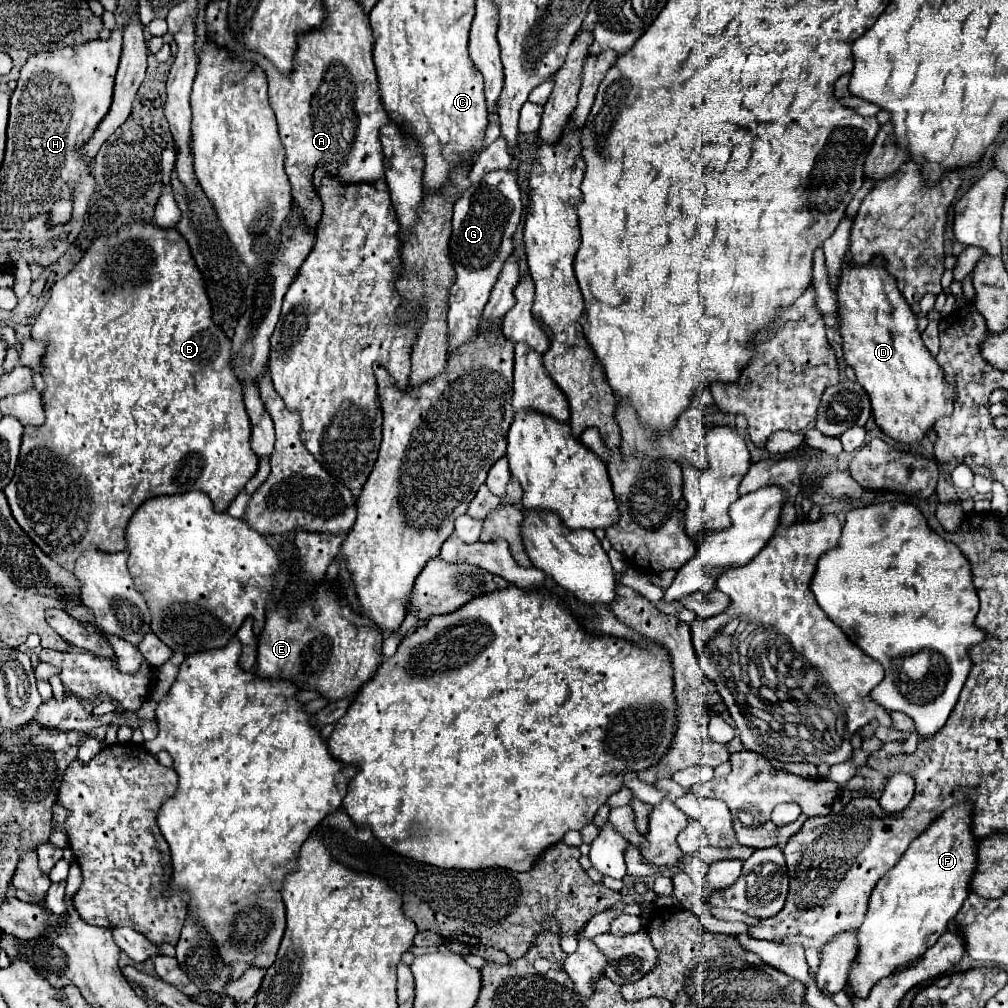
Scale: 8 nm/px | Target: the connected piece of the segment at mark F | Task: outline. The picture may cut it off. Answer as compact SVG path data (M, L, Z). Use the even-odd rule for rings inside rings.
M968 803L950 807L910 843L902 859L876 883L864 923L856 931L858 953L846 983L850 999L866 999L882 977L918 959L958 915L968 895L970 871L976 865L976 839L970 833L970 815Z

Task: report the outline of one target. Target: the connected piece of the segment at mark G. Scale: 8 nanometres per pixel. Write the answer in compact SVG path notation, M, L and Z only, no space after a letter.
M500 169L484 175L454 203L450 259L456 281L448 295L448 353L456 351L478 335L482 311L488 303L490 291L498 281L502 263L514 249L512 235L520 223L520 217L522 203L516 169Z

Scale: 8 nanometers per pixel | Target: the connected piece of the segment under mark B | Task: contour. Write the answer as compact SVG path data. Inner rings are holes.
M136 221L122 231L118 229L118 233L110 237L98 237L84 253L84 257L76 263L76 267L64 279L56 281L46 307L32 323L30 337L34 341L46 343L46 351L42 355L42 379L46 383L42 405L46 421L42 427L24 427L16 473L6 485L4 493L18 525L58 565L72 567L72 563L76 563L76 559L90 547L104 553L118 553L126 549L126 525L134 511L146 499L152 499L156 495L206 491L206 495L214 503L214 509L222 513L254 477L258 469L258 457L250 449L250 421L244 409L242 385L230 369L230 339L212 321L212 309L204 289L204 279L190 255L188 243L176 229L164 231L152 223Z

